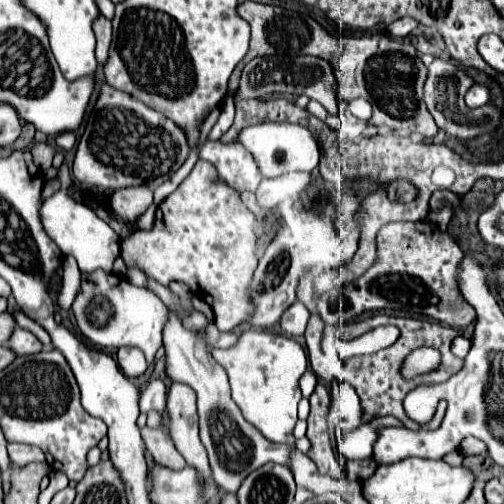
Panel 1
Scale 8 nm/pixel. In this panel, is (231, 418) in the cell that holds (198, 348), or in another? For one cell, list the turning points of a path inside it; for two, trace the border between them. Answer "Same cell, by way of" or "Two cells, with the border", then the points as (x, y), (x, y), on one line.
Same cell, by way of (209, 372)

